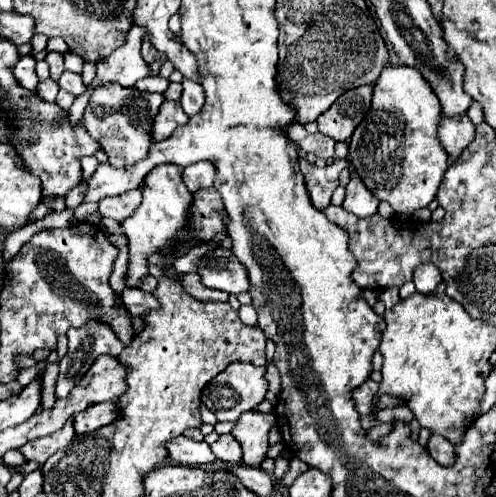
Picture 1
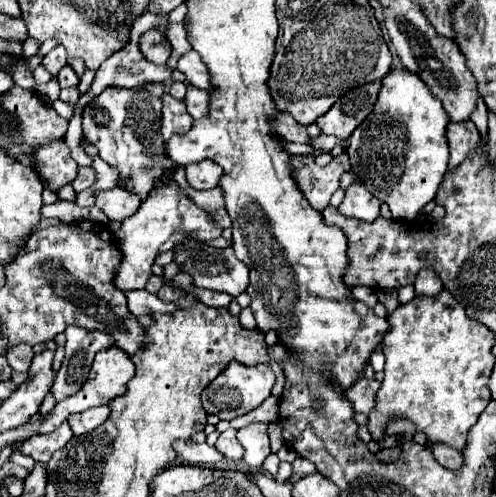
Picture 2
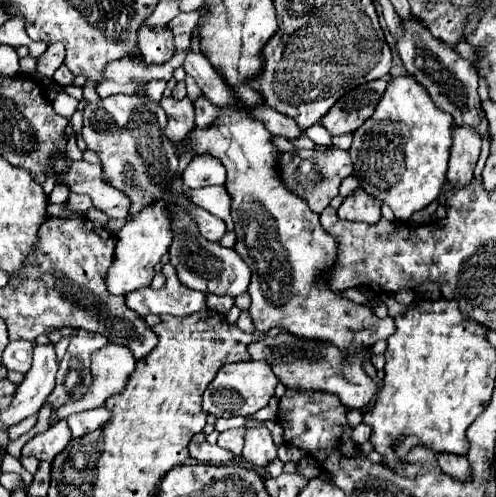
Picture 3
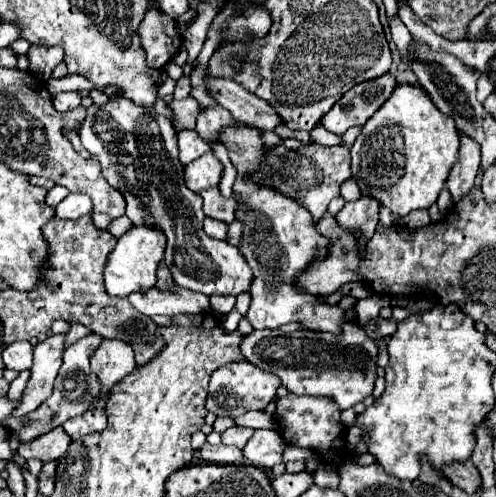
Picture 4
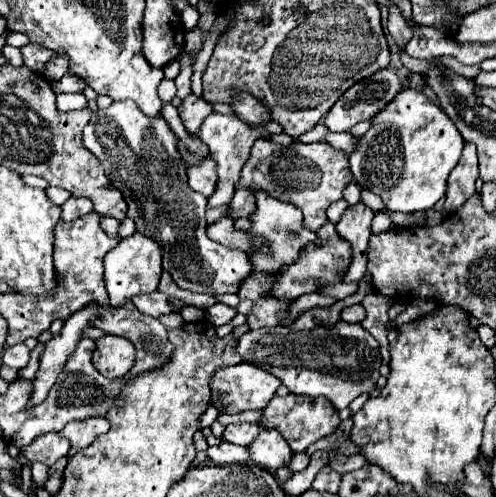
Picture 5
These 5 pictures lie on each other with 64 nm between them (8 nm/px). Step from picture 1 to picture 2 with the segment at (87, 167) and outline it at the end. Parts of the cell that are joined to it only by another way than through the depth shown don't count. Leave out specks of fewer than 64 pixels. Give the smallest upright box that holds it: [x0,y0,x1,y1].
[66,14,172,166]

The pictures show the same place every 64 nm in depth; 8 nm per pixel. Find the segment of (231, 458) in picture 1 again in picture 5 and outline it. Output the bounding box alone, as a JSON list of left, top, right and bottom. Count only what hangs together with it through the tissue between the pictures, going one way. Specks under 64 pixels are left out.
[222,424,260,446]

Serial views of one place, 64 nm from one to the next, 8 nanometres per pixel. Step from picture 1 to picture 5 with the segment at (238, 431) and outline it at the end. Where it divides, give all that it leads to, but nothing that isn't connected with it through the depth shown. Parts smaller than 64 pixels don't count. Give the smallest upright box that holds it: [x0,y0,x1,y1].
[248,430,292,470]

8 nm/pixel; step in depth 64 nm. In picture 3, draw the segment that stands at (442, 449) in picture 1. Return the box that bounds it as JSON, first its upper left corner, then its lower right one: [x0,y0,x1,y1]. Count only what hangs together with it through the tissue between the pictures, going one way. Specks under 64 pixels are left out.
[438,454,470,480]

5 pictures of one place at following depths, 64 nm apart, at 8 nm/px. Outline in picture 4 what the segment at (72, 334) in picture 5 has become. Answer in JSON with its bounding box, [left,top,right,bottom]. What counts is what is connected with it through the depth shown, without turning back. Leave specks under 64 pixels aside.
[12,336,64,416]

